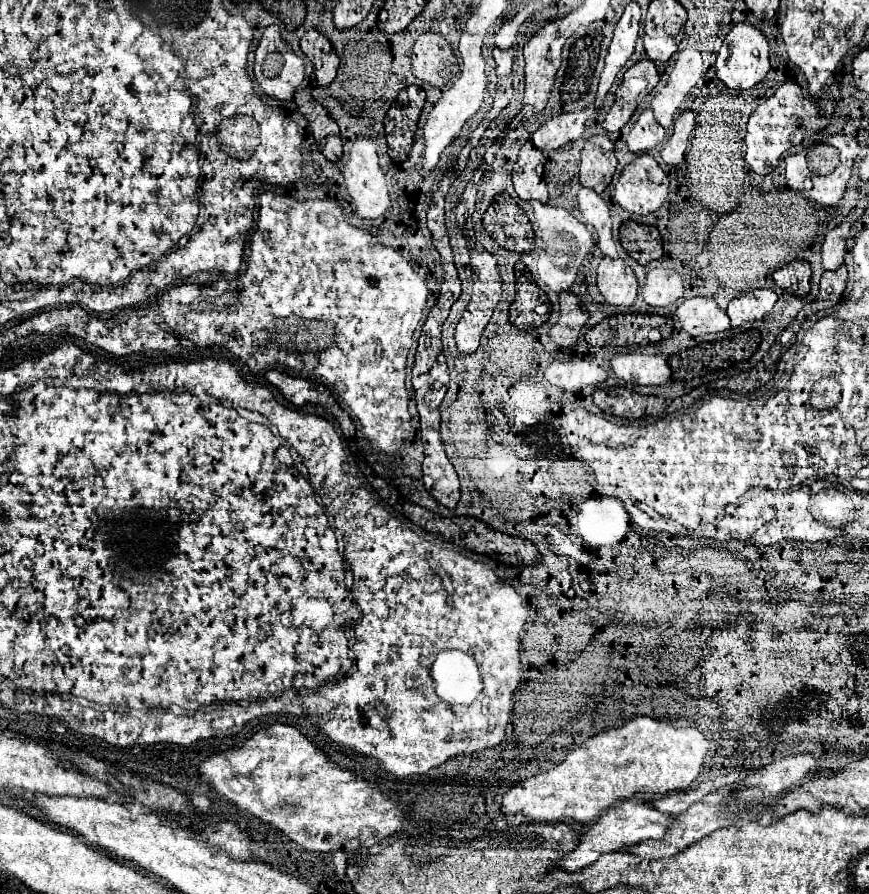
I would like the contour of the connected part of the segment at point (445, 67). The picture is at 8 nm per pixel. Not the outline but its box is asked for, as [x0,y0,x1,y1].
[413,32,459,86]

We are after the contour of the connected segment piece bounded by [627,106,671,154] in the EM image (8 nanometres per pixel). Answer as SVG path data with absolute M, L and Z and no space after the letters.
M643 110L639 114L639 118L635 120L629 136L627 136L627 146L631 152L635 154L643 154L645 150L651 150L655 148L659 142L663 142L665 138L670 138L671 134L668 133L668 128L661 126L659 122L655 122L655 116L653 116L653 110Z

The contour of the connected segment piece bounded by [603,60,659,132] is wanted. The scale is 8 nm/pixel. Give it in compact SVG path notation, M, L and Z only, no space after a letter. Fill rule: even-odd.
M639 60L637 64L633 64L623 74L623 80L615 90L615 102L603 122L603 128L609 132L623 128L637 106L645 100L645 96L651 94L651 90L657 86L657 82L659 72L651 60Z

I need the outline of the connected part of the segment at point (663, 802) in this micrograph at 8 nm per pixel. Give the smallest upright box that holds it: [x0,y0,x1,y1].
[653,792,701,814]

